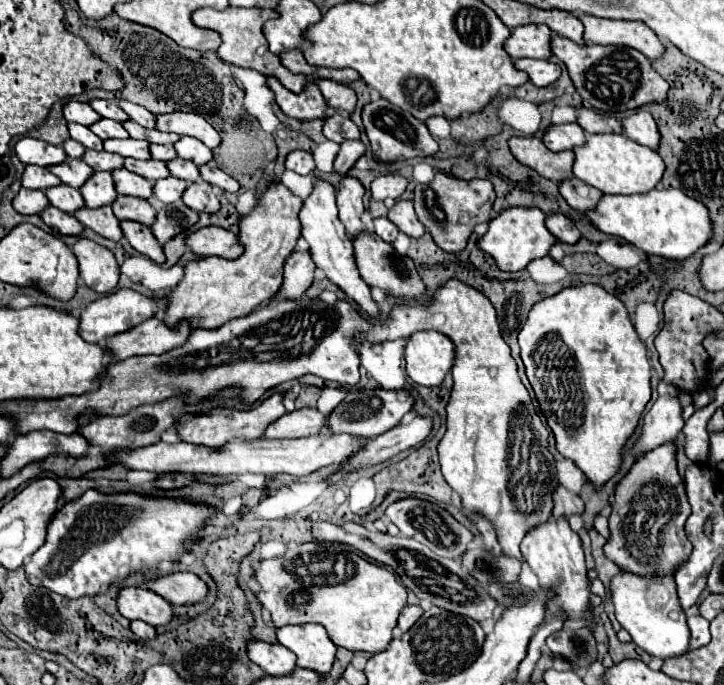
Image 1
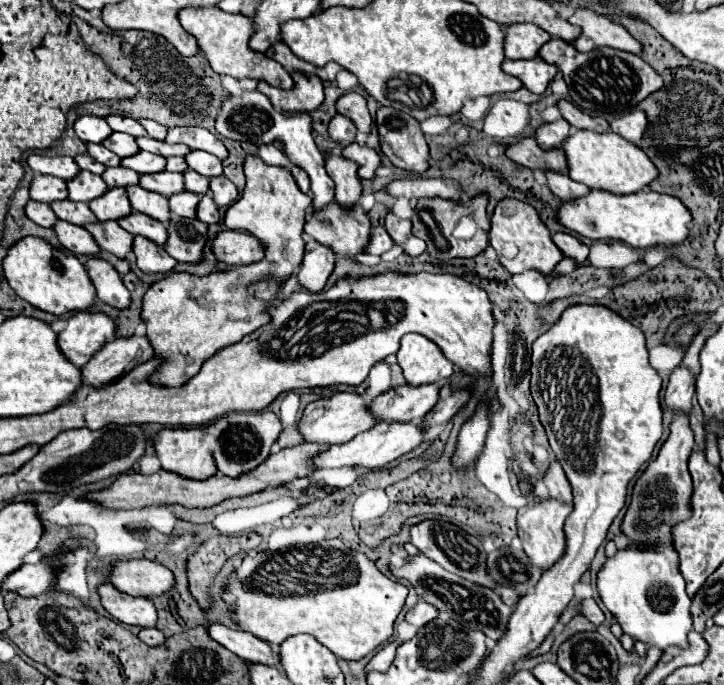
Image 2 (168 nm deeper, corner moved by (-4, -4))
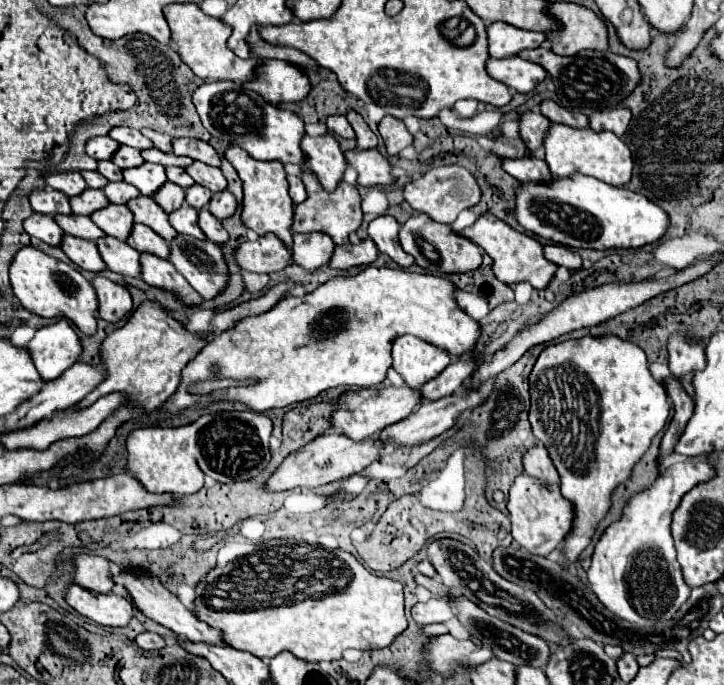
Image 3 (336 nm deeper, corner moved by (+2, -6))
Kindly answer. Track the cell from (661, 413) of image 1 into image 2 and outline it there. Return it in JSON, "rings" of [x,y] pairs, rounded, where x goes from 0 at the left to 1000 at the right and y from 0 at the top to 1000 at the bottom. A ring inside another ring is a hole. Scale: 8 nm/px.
{"rings":[[[936,534],[923,558],[920,566],[920,590],[936,601],[953,601],[953,587],[961,569],[961,549],[948,537],[948,534]]]}

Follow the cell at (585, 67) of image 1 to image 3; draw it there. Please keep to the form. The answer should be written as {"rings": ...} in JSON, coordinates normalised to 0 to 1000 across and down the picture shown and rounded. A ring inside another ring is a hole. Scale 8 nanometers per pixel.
{"rings":[[[738,70],[738,73],[721,73],[715,79],[724,88],[740,91],[751,96],[768,123],[768,140],[779,158],[796,158],[807,166],[848,158],[862,143],[873,137],[873,131],[887,120],[887,108],[881,102],[881,91],[865,82],[854,82],[843,73],[826,76],[826,73],[804,73],[796,82],[771,82],[762,73],[754,70]]]}

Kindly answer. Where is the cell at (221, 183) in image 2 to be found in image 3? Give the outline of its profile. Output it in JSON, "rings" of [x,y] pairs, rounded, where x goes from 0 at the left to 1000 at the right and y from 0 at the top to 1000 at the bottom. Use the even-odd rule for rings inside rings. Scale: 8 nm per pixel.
{"rings":[[[307,277],[307,280],[298,280],[287,298],[287,307],[301,318],[301,321],[309,321],[315,315],[323,312],[323,304],[326,304],[326,289],[315,280],[315,277]]]}

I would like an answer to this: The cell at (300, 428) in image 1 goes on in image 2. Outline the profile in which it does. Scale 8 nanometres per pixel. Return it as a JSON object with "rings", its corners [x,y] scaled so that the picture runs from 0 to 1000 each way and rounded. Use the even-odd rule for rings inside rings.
{"rings":[[[467,572],[459,581],[442,581],[436,587],[428,587],[417,604],[412,628],[417,631],[423,645],[475,648],[497,631],[506,631],[506,625],[514,625],[519,616],[522,610],[511,604],[508,587],[503,581],[497,581],[492,572]]]}

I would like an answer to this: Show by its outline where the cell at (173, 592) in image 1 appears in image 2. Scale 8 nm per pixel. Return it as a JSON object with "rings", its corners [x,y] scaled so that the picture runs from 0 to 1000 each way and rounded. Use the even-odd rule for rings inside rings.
{"rings":[[[160,818],[152,823],[149,850],[180,870],[218,870],[240,855],[240,838],[210,818]]]}

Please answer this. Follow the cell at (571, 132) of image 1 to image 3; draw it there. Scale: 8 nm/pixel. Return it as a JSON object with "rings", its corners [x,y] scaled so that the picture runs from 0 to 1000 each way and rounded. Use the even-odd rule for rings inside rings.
{"rings":[[[727,164],[718,172],[718,201],[727,207],[732,222],[738,222],[740,216],[749,213],[757,187],[760,187],[760,175],[751,166]]]}

